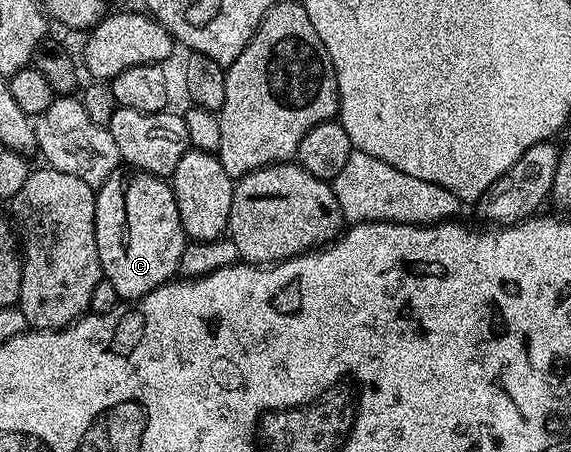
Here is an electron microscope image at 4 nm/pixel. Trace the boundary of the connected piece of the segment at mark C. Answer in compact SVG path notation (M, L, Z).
M119 169L107 177L94 197L96 217L96 249L100 253L103 280L112 283L119 300L137 301L143 299L152 289L171 282L178 275L180 253L184 253L188 236L180 221L180 209L176 209L174 188L161 175L133 170Z

